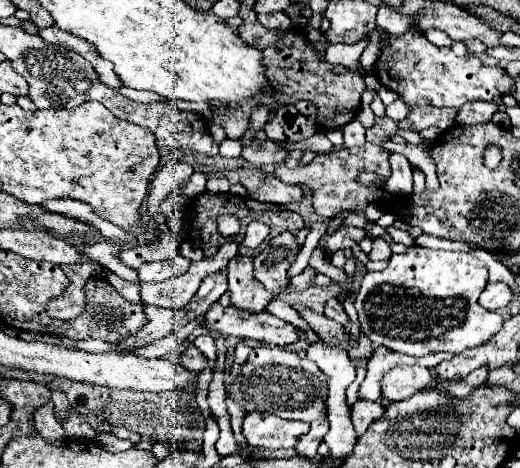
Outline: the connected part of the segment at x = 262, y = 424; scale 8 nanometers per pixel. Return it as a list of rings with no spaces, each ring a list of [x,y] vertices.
[[[250,411],[244,417],[244,435],[250,445],[266,449],[292,449],[296,439],[308,433],[310,423],[288,421],[278,415]]]

